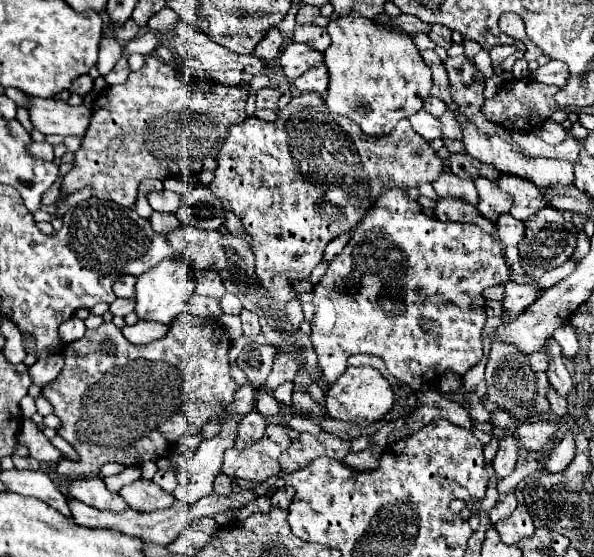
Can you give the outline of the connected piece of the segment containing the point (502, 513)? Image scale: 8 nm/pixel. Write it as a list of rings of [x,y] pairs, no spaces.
[[[508,493],[508,495],[500,495],[500,499],[498,499],[498,503],[486,513],[488,515],[488,519],[490,519],[490,523],[494,525],[496,521],[502,521],[502,517],[508,517],[514,509],[516,509],[516,505],[518,505],[518,501],[516,501],[516,497],[514,497],[514,493]]]

